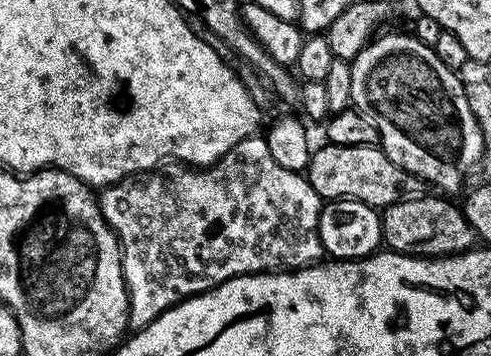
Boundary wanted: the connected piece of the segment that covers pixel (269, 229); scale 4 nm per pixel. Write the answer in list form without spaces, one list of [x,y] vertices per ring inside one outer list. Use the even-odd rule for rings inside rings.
[[[255,133],[244,137],[240,145],[232,145],[224,157],[220,157],[209,167],[192,167],[181,161],[166,161],[152,171],[142,171],[138,175],[129,175],[118,183],[112,183],[108,187],[101,188],[98,195],[98,208],[104,217],[104,221],[113,229],[118,237],[118,244],[122,247],[122,272],[128,289],[128,301],[130,302],[130,327],[141,329],[147,327],[156,317],[160,317],[166,308],[181,303],[184,299],[191,299],[194,295],[202,295],[213,287],[218,287],[224,281],[241,275],[260,275],[264,271],[293,271],[299,267],[308,267],[311,263],[317,263],[323,258],[324,252],[320,233],[318,232],[318,218],[322,212],[324,200],[312,189],[309,179],[305,174],[284,169],[276,157],[272,157],[272,149],[268,149],[268,141],[265,134]]]

